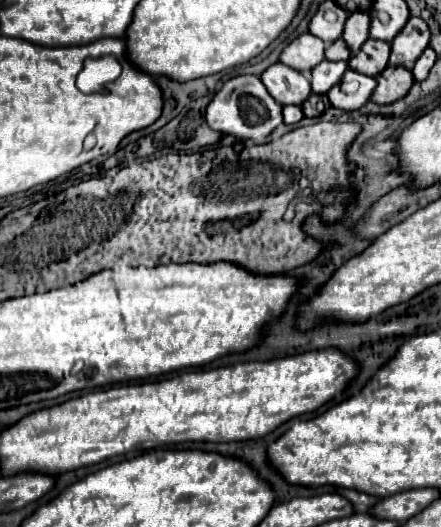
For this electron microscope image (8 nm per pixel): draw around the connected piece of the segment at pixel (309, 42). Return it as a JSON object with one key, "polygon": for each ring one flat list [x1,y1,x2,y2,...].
{"polygon":[[302,34,284,48,284,52,280,54,280,62,298,72,310,72,326,58,324,52,326,52,326,44,318,40,318,36]]}

